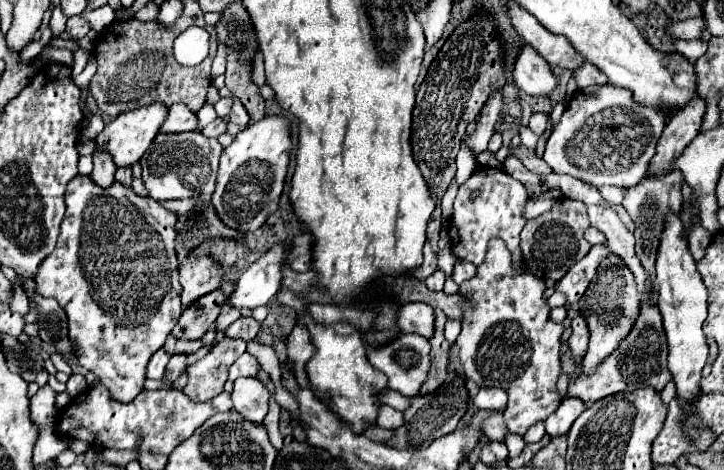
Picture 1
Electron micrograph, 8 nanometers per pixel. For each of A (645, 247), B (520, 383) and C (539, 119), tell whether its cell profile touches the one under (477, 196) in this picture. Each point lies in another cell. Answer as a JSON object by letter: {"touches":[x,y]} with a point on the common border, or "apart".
{"A":"apart","B":{"touches":[507,249]},"C":"apart"}

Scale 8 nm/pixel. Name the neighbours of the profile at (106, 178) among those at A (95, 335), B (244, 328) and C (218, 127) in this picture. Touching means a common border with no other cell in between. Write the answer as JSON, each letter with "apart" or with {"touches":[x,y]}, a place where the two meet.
{"A":{"touches":[99,184]},"B":"apart","C":"apart"}

